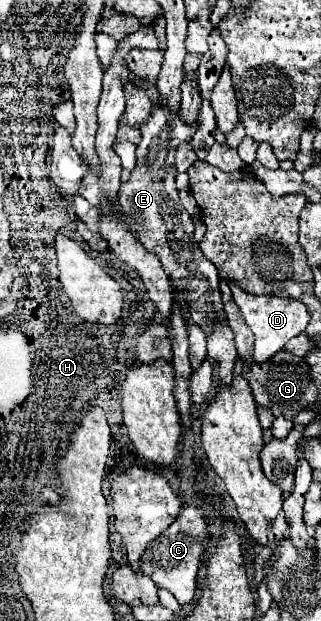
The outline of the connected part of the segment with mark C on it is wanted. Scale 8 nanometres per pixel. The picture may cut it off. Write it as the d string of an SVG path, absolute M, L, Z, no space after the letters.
M193 505L183 507L181 513L177 515L177 519L169 525L169 529L165 529L165 533L161 533L161 537L157 537L157 541L153 541L153 545L149 545L149 549L145 549L147 553L143 557L141 571L147 577L151 577L157 587L169 589L177 597L179 605L193 603L195 589L197 589L197 571L199 571L201 559L205 555L207 539L209 539L207 519Z

